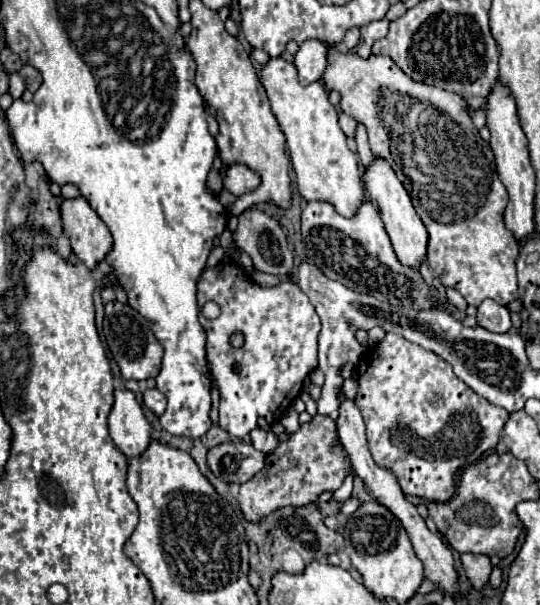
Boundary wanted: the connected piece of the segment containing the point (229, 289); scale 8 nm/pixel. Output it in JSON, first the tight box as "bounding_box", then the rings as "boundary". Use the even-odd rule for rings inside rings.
{"bounding_box":[197,263,321,443],"boundary":[[[219,263],[217,267],[205,267],[197,281],[197,303],[199,309],[207,301],[215,301],[221,307],[217,319],[205,319],[199,315],[201,325],[207,331],[207,361],[209,369],[219,387],[219,425],[227,433],[251,443],[249,433],[257,427],[267,427],[283,417],[295,397],[299,397],[303,389],[303,379],[317,369],[317,333],[321,331],[321,323],[317,321],[317,313],[313,313],[313,305],[309,305],[309,297],[301,293],[301,289],[293,281],[281,281],[275,287],[261,287],[253,279],[245,277],[247,273],[239,263]],[[243,333],[245,343],[235,349],[231,345],[231,335]],[[239,365],[235,373],[233,367]]]}

